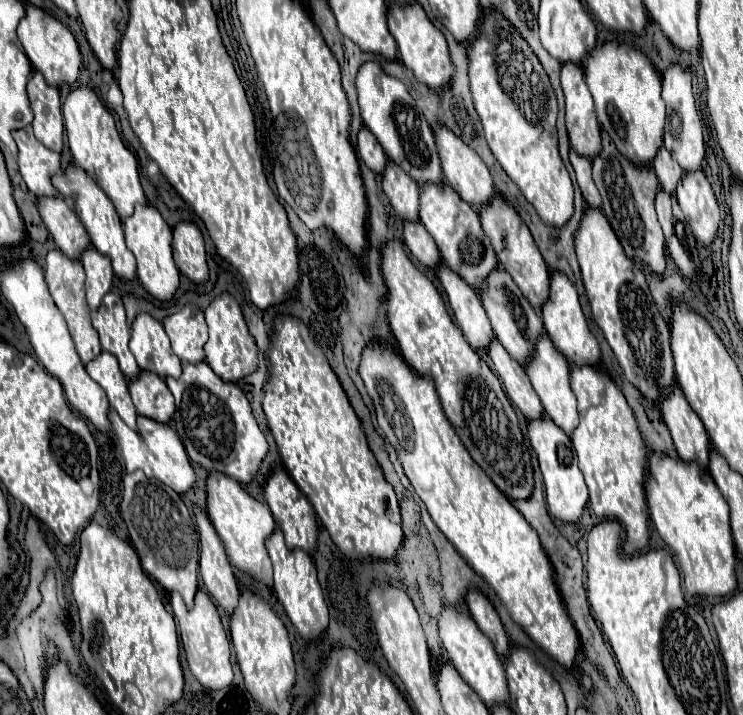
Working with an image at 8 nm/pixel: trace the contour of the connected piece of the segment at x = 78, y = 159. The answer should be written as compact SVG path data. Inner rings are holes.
M87 86L73 88L67 100L63 102L61 110L63 110L63 122L67 128L67 140L73 154L73 162L79 168L83 168L89 176L93 176L97 186L113 202L117 214L121 218L127 218L129 214L133 214L137 204L147 204L139 182L137 158L121 142L121 136L115 128L115 120L109 114L109 110L103 106L99 96Z

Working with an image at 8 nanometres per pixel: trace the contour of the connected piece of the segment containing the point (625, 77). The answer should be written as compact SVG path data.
M607 42L589 54L585 80L595 100L599 124L611 136L617 150L635 166L651 164L663 144L666 106L661 98L661 78L649 58L631 46Z

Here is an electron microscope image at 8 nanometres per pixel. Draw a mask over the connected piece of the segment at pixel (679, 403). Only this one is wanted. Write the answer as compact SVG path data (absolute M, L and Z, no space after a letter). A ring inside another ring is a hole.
M673 386L671 394L659 404L663 420L673 436L677 454L683 462L697 462L701 468L709 464L709 436L705 434L701 418L689 408L685 394Z

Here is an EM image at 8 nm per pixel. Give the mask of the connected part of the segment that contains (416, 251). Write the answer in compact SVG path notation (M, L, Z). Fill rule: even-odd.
M405 222L403 230L405 246L411 250L411 254L425 266L425 268L437 268L441 262L441 256L437 254L437 246L433 238L429 238L429 232L421 222Z

